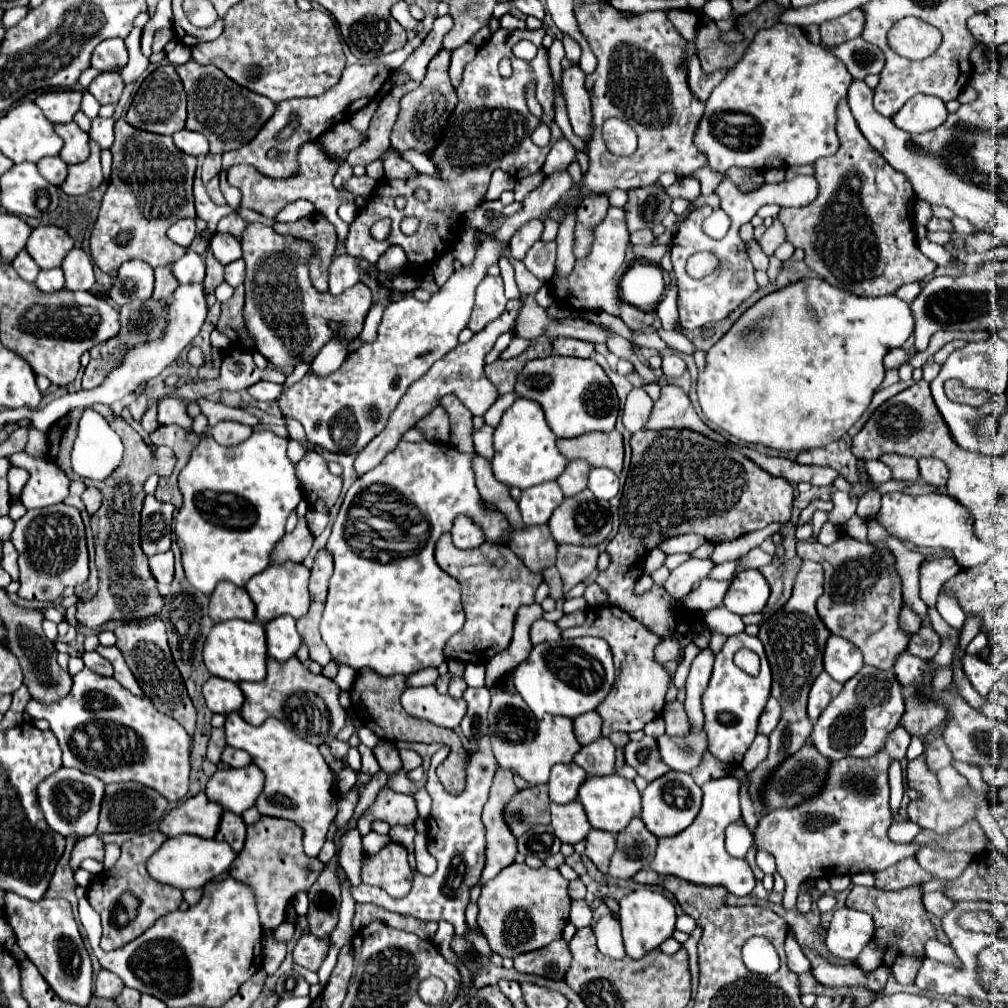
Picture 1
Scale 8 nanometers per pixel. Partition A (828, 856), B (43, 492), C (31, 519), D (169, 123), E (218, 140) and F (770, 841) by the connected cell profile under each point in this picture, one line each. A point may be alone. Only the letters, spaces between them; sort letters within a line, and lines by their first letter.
A F
B
C
D
E

